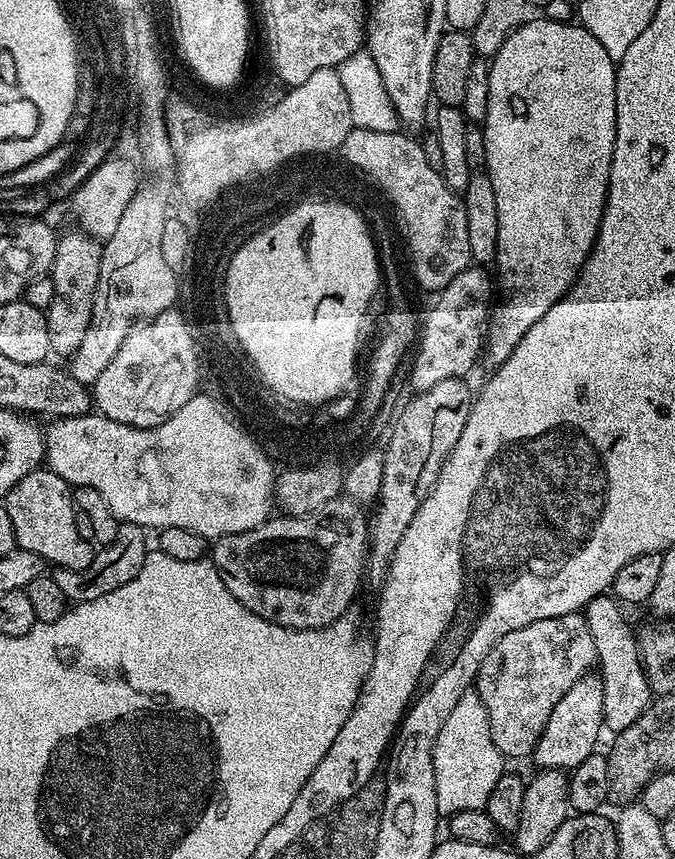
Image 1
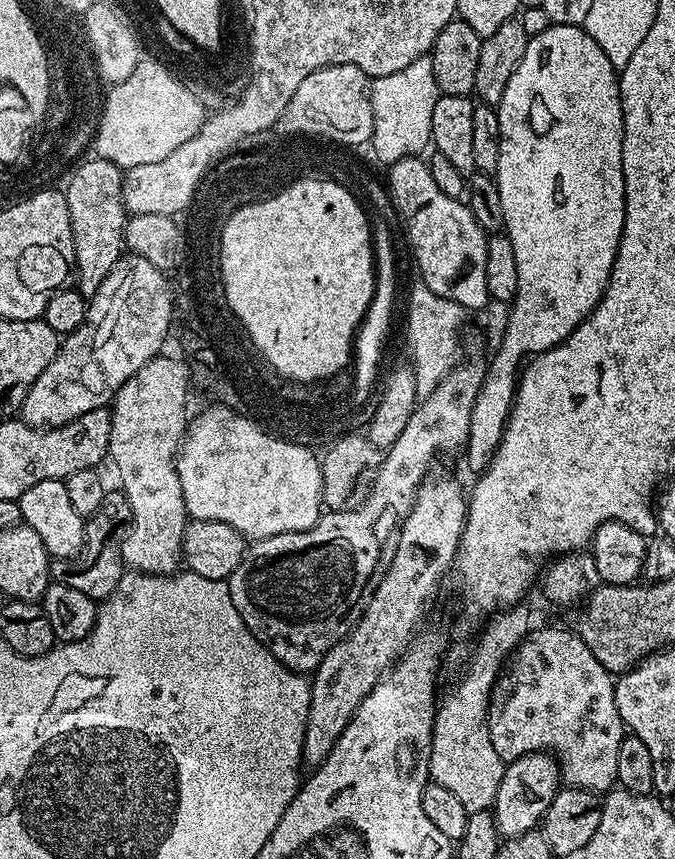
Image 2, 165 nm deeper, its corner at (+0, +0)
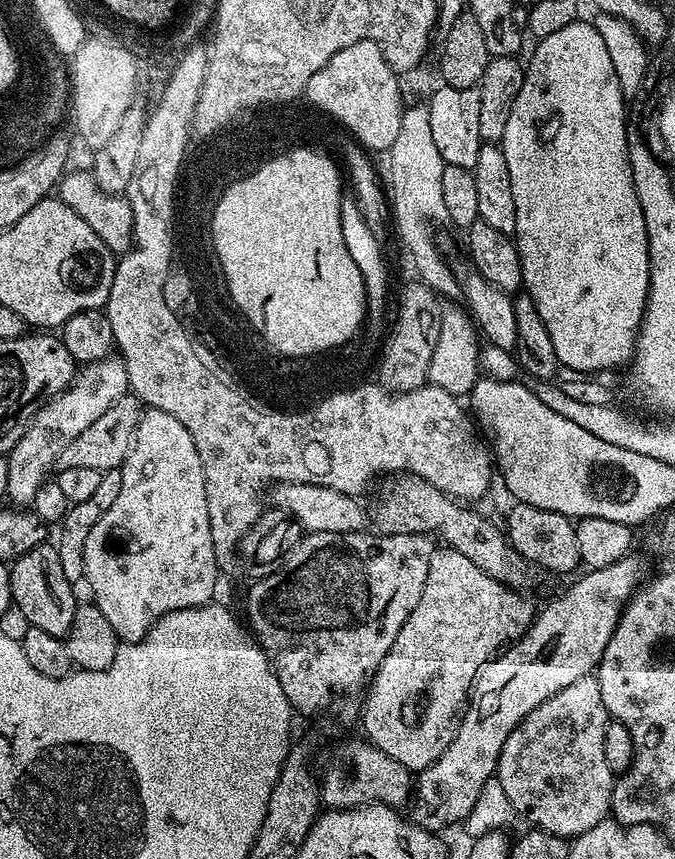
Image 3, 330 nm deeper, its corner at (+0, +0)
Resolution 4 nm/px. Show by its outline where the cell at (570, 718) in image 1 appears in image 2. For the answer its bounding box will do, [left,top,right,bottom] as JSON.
[494,752,562,838]

